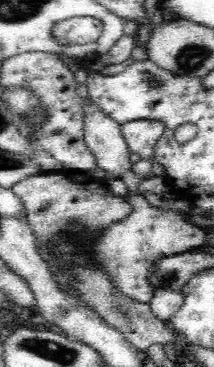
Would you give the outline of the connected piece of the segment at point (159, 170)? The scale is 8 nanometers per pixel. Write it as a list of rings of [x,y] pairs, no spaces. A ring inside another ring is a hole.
[[[132,120],[121,128],[129,152],[136,152],[142,159],[153,159],[153,172],[165,177],[165,169],[155,160],[156,144],[164,134],[164,124],[157,120]]]

